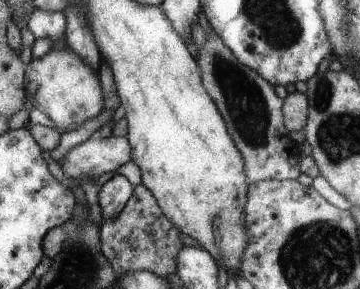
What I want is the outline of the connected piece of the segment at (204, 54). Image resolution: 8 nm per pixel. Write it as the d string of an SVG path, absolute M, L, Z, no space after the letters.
M215 32L208 34L206 42L197 49L198 56L200 56L200 68L204 69L204 88L218 105L219 111L227 122L228 132L231 133L232 140L235 141L236 148L243 154L248 182L296 180L301 173L299 162L302 153L300 145L290 137L290 131L284 124L283 98L278 97L272 84L266 82L258 72L242 66L232 51L226 48L226 43L222 42L222 38Z

